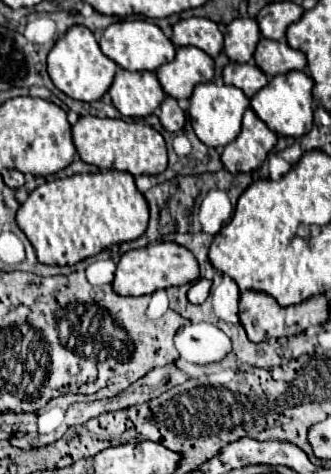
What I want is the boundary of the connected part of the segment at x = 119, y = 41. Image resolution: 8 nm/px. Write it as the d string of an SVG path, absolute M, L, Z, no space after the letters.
M122 20L110 24L100 36L100 50L124 70L156 70L176 54L176 46L162 34L162 30L146 20Z

